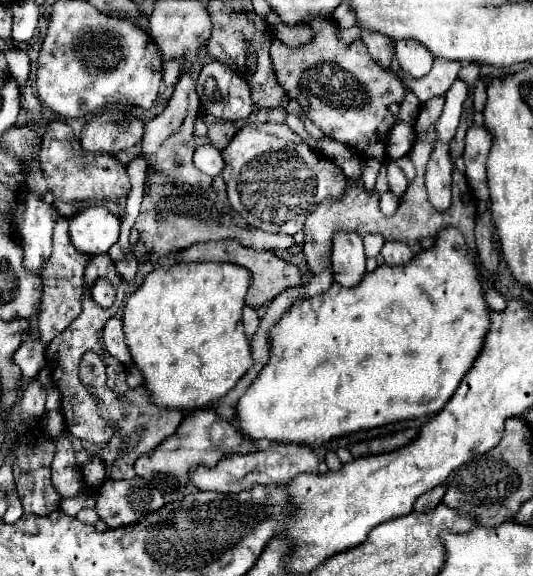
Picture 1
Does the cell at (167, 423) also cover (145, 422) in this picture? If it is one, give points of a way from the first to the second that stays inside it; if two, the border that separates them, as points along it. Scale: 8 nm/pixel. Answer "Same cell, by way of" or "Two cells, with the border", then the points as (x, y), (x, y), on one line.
Same cell, by way of (156, 425)

